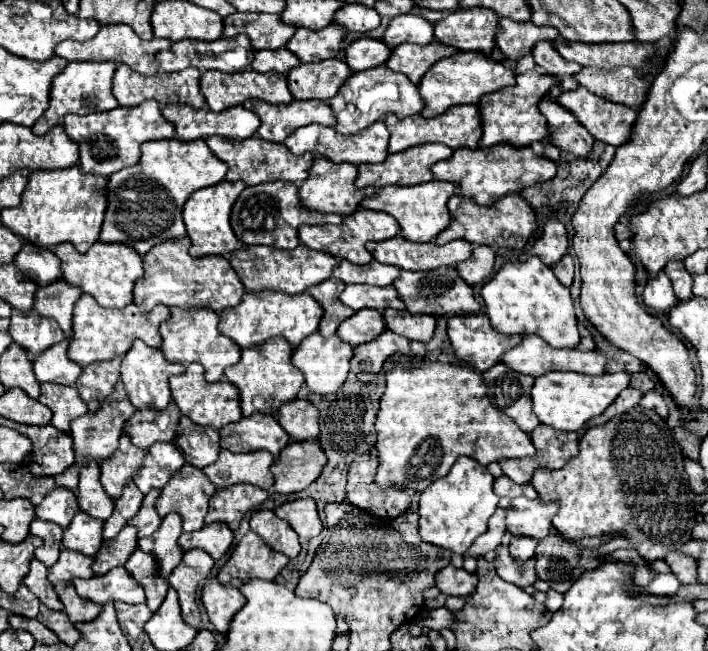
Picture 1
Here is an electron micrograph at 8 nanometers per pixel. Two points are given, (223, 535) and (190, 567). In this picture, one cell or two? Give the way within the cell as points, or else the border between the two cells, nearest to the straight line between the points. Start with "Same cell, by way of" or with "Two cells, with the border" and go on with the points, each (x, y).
Two cells, with the border (184, 551), (191, 551), (192, 549), (198, 548), (200, 549), (200, 551), (208, 552), (208, 555), (211, 555), (212, 559), (215, 559), (217, 561)

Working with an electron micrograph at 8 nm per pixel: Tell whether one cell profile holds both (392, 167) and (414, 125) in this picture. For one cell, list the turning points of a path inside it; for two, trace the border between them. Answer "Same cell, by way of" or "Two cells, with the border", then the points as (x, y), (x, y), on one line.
Two cells, with the border (390, 153), (407, 151), (407, 148), (419, 147), (428, 143), (441, 143), (452, 148), (454, 151)

